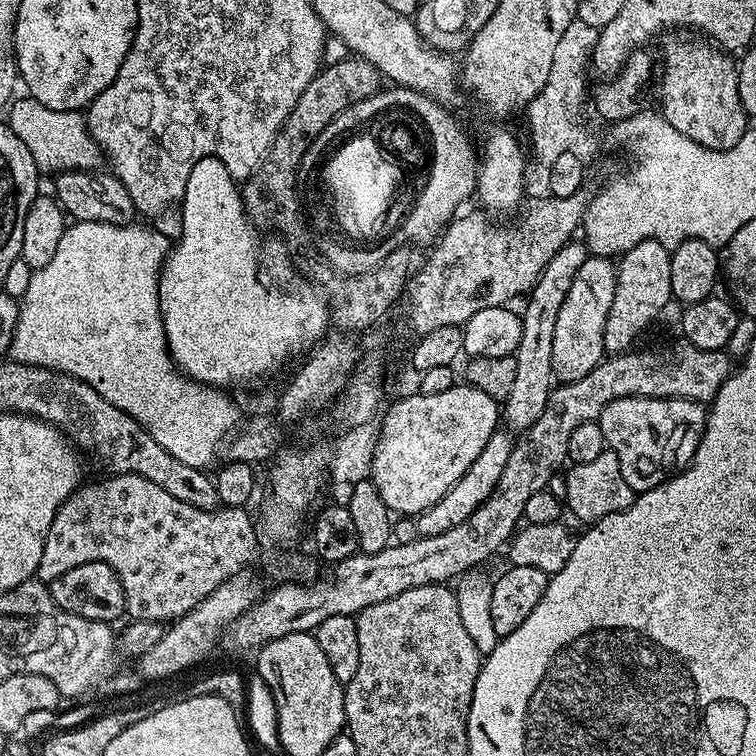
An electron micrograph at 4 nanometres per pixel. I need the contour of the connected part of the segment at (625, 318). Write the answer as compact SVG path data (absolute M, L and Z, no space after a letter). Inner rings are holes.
M642 241L629 252L619 257L616 264L616 285L614 302L610 305L610 314L606 318L604 350L608 354L627 352L632 344L656 319L667 304L673 303L670 286L671 251L661 242Z

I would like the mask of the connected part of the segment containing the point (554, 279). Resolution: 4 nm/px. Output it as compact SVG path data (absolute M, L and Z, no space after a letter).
M576 243L563 244L556 251L550 258L550 262L546 262L546 270L542 270L538 282L523 301L525 302L524 312L522 311L520 316L522 338L518 341L514 353L518 371L516 371L510 394L502 401L503 423L505 425L508 423L507 427L516 434L523 434L530 426L534 426L534 422L538 420L538 414L546 410L548 396L554 387L552 359L554 358L554 326L558 322L558 310L562 310L562 301L566 298L566 293L570 291L574 274L578 274L578 266L582 266L582 262L586 262L590 254L583 243Z

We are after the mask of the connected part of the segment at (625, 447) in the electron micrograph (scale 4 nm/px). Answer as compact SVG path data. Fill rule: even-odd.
M627 396L606 405L598 423L607 451L618 458L626 486L639 494L663 484L673 470L688 467L704 432L705 415L705 405L699 400Z

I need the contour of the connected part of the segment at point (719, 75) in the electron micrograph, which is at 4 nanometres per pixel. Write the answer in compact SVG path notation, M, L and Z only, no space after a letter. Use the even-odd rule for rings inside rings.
M692 39L696 40L672 40L664 48L664 73L660 76L660 106L658 108L666 122L670 122L671 126L674 126L674 130L678 130L679 133L684 134L687 138L693 139L700 146L708 147L710 150L728 150L750 128L750 117L744 113L744 107L738 98L738 64L729 53L721 50L717 45L709 42L707 39Z

